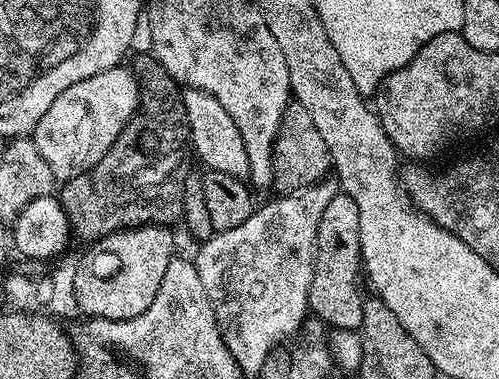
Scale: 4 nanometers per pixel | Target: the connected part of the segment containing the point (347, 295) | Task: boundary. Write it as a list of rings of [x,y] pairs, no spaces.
[[[337,194],[329,206],[325,206],[325,214],[321,214],[321,226],[317,228],[317,247],[315,250],[315,269],[313,282],[309,286],[307,307],[312,317],[318,318],[332,329],[344,328],[350,332],[362,329],[364,297],[359,296],[355,284],[351,281],[351,252],[353,256],[353,238],[359,234],[359,215],[357,202],[351,196]]]

